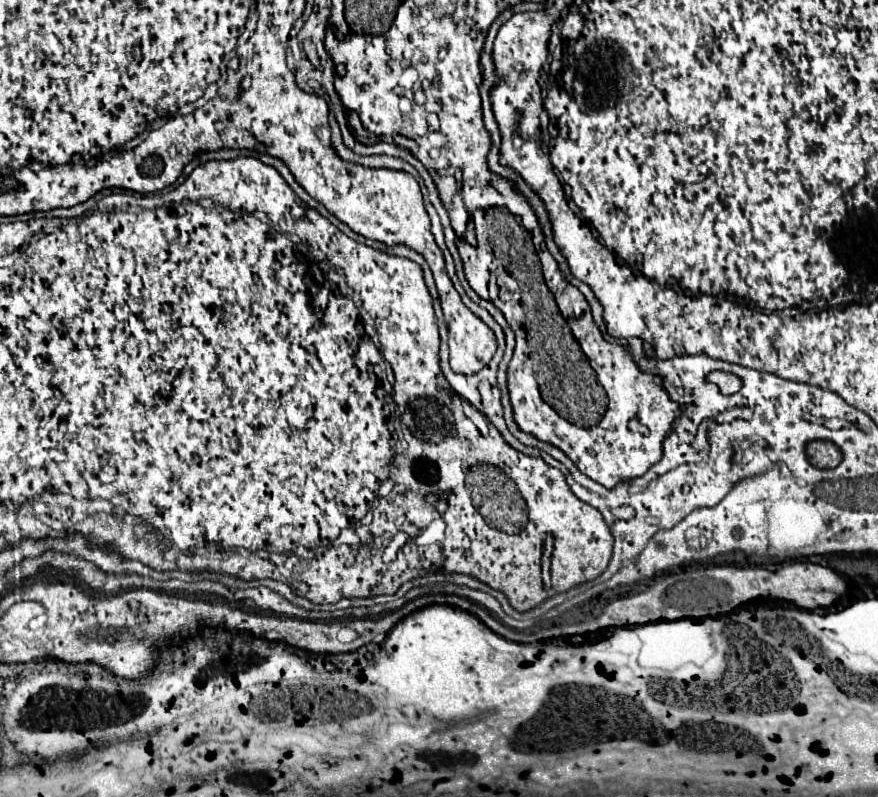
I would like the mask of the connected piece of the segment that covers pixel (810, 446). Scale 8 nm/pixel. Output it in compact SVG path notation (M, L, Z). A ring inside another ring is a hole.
M812 440L806 444L806 456L816 468L836 468L842 460L842 452L836 444L826 440Z

